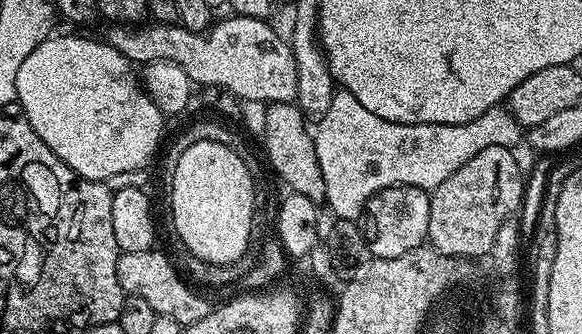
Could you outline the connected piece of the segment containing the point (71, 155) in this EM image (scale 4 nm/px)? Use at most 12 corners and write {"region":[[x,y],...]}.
{"region":[[101,38],[16,73],[40,141],[85,179],[140,170],[162,110]]}

